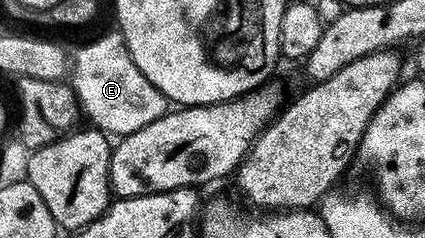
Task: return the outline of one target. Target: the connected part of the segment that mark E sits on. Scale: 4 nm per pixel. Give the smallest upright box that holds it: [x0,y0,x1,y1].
[70,30,170,138]

